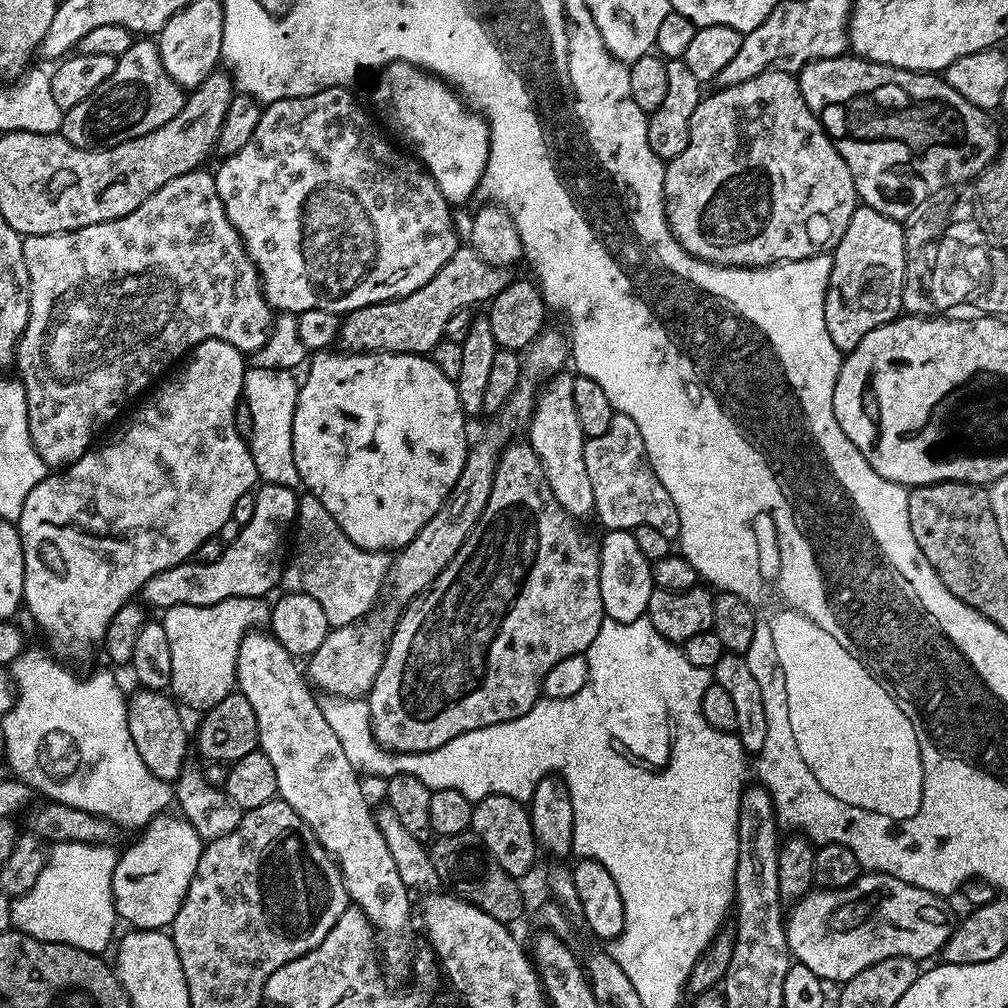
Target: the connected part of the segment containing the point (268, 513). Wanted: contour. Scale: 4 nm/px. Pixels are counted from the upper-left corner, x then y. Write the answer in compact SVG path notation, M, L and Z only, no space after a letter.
M262 482L253 496L253 517L237 531L236 538L227 543L217 561L202 564L194 560L184 561L178 566L160 571L141 588L143 603L167 610L176 605L216 605L232 597L267 597L268 592L280 583L284 565L282 538L287 526L289 529L295 523L299 495L291 486Z

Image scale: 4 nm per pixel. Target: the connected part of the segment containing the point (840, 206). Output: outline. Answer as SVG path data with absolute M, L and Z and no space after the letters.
M763 72L758 74L758 78L738 82L738 86L716 88L712 93L709 91L690 118L689 145L682 154L667 161L664 170L664 213L674 238L699 260L730 268L766 268L770 264L784 264L787 260L810 258L821 255L825 250L835 249L842 234L846 234L846 226L850 226L850 218L857 206L854 178L819 119L812 113L810 106L806 106L799 79L790 72Z

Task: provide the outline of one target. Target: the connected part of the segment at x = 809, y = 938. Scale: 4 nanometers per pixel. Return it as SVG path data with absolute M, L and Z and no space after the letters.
M865 871L850 886L813 890L791 905L792 913L789 911L786 916L791 959L806 966L806 970L814 970L816 977L825 982L849 980L854 978L854 974L866 970L866 966L874 966L874 962L886 958L901 956L924 962L935 952L936 955L943 953L944 943L951 938L954 919L948 903L945 897L910 886L910 882L902 882L881 872Z

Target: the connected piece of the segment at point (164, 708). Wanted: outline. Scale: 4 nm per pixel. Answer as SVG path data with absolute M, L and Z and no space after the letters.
M136 690L133 696L131 693L127 697L127 701L130 738L134 738L134 747L138 749L142 762L146 762L150 774L175 782L189 763L188 744L190 748L190 732L188 736L187 730L184 729L184 720L176 709L177 701L167 691L149 692L147 690Z

